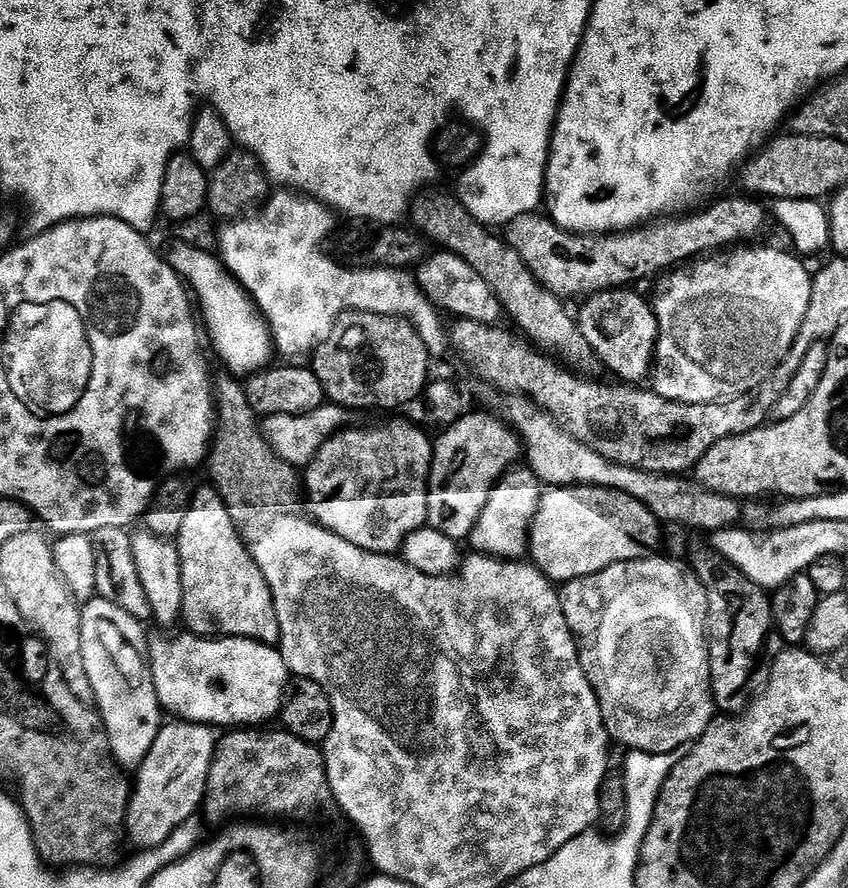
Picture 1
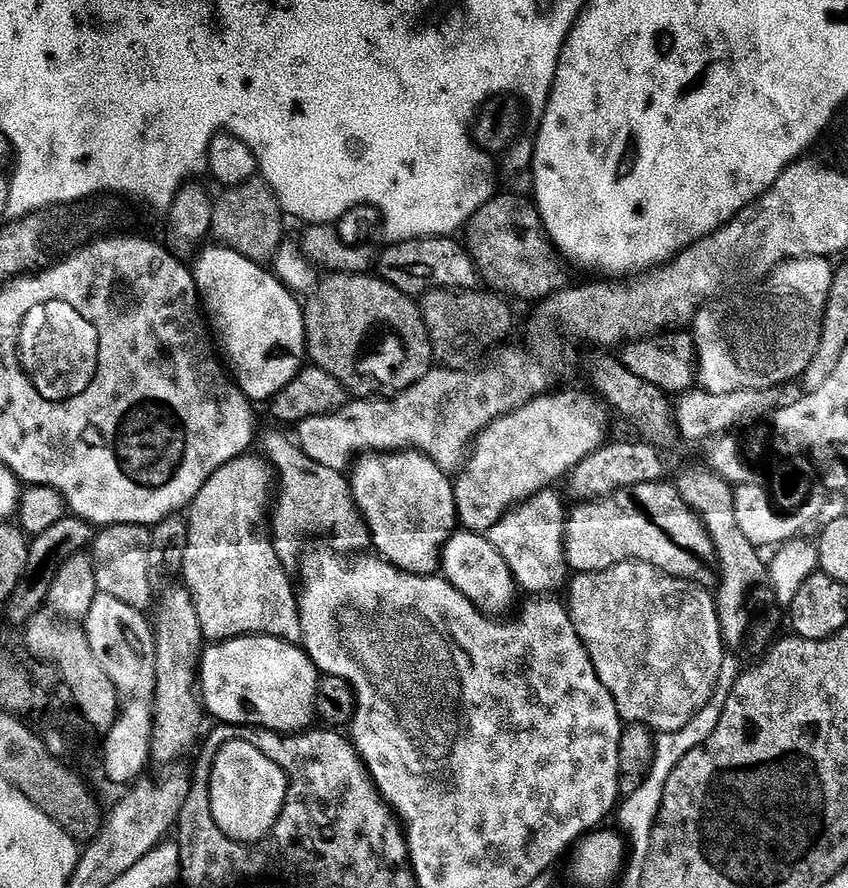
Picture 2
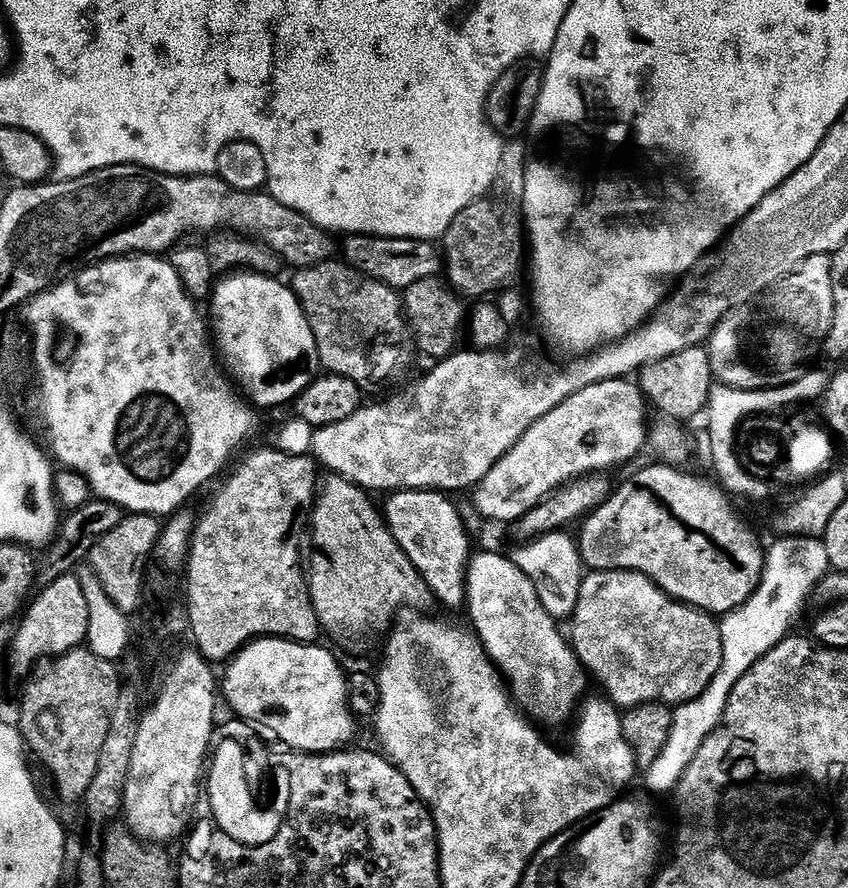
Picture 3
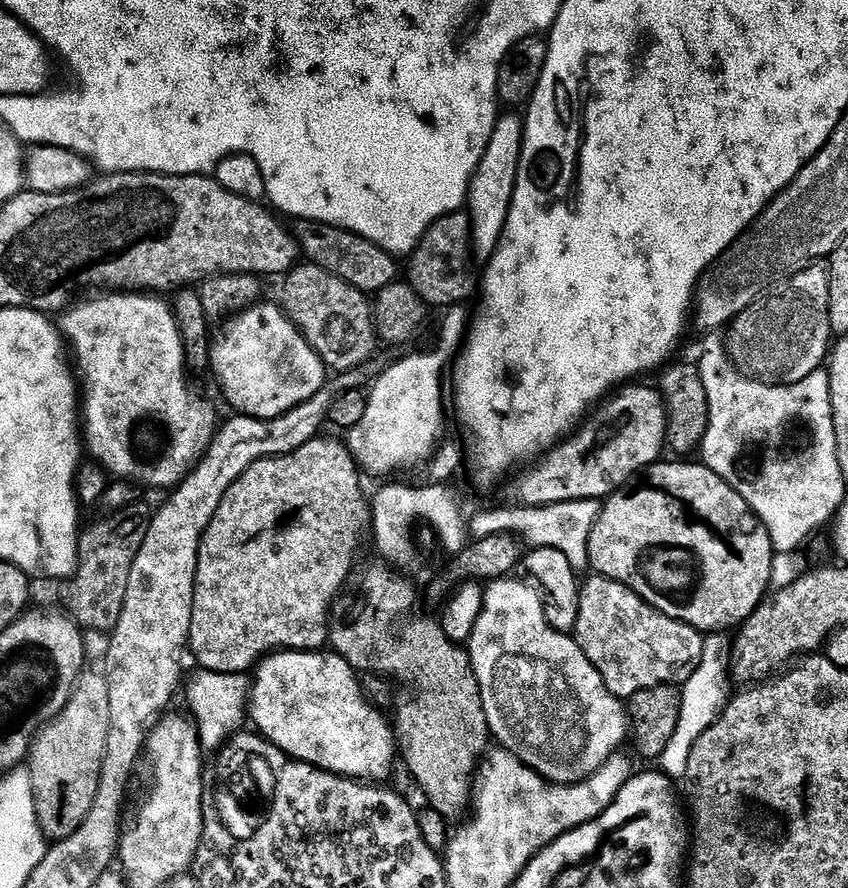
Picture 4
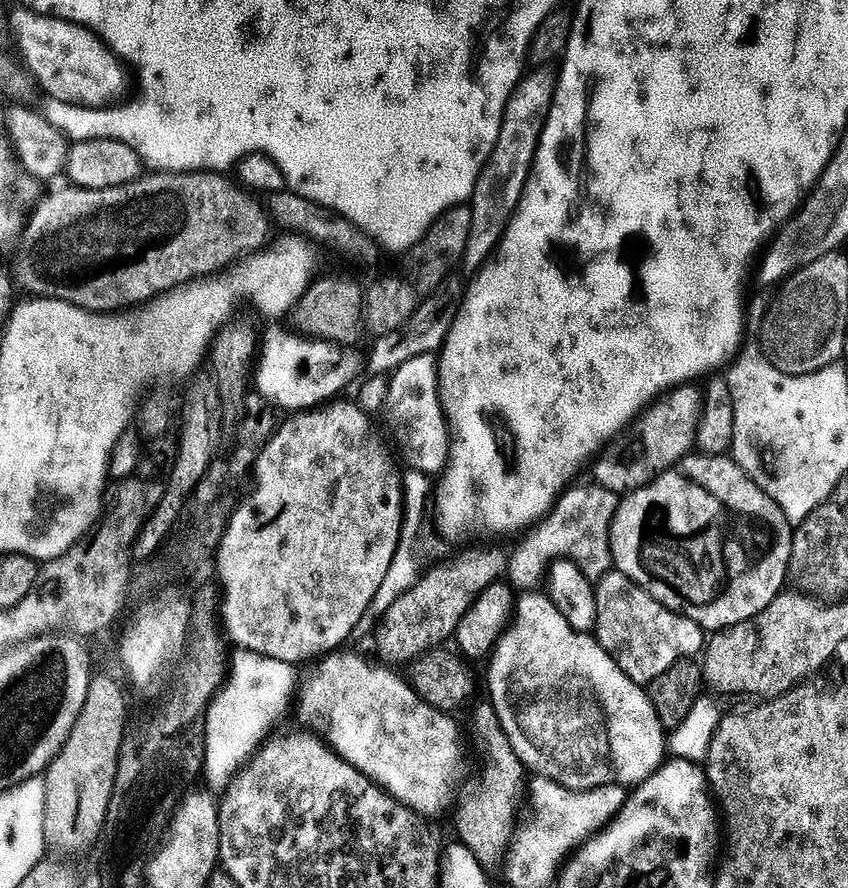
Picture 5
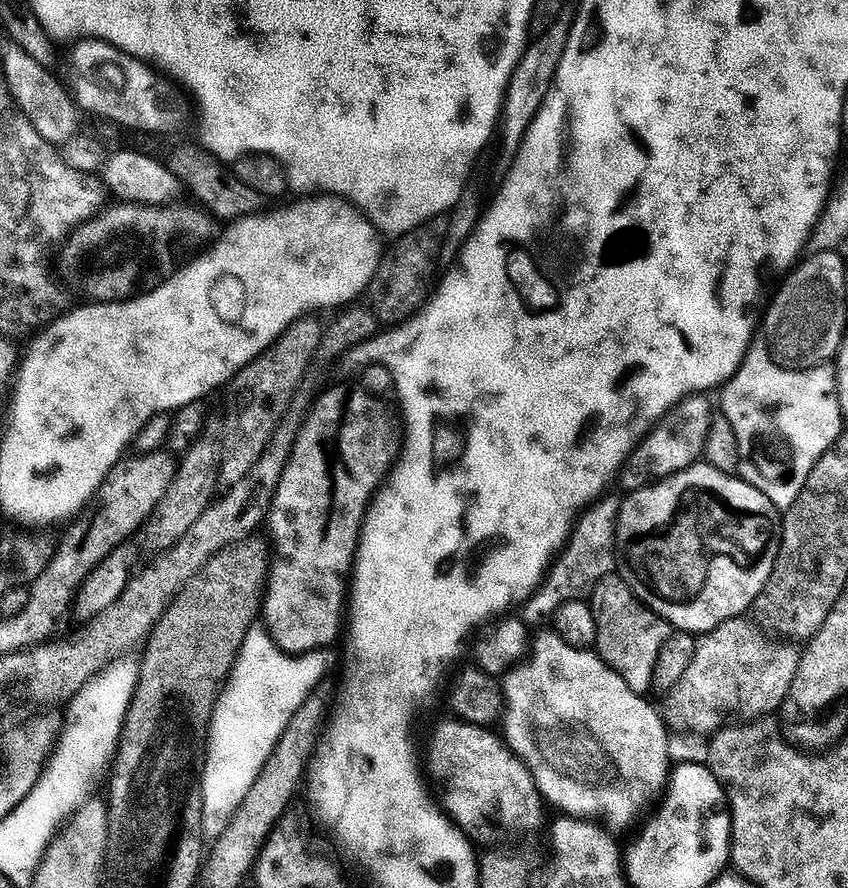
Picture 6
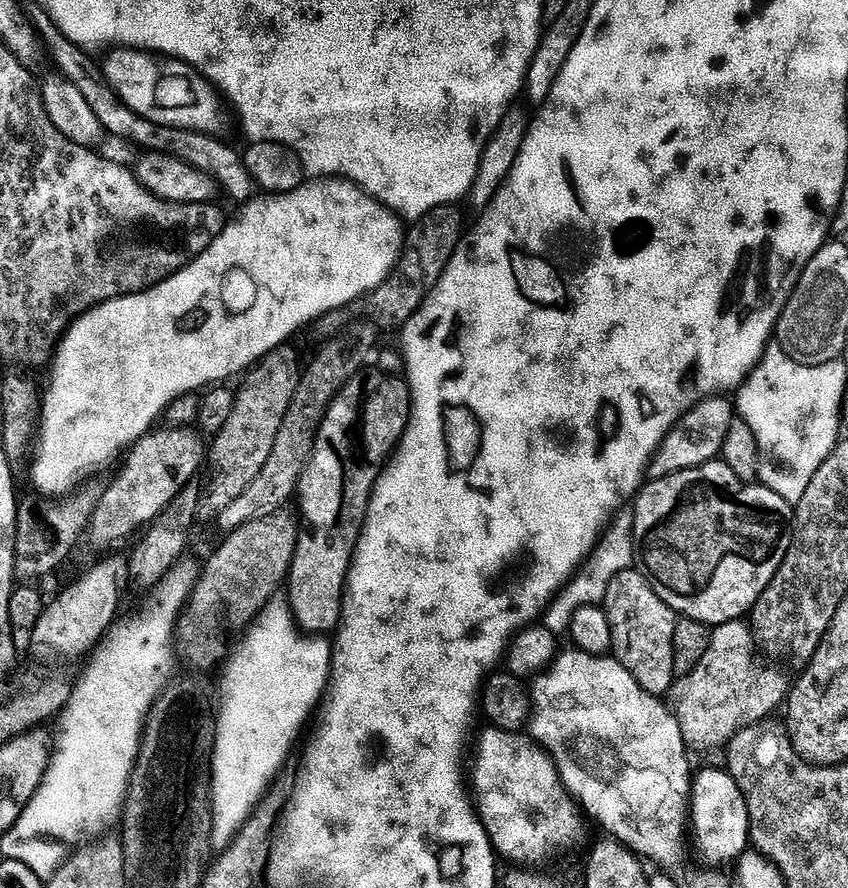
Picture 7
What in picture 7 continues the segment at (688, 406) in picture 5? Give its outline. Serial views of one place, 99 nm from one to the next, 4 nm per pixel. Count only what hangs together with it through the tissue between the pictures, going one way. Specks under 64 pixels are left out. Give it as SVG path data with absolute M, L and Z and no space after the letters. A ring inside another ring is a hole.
M723 395L714 396L695 404L680 421L675 424L661 442L660 449L652 455L646 473L649 481L661 480L670 474L678 474L682 470L697 468L717 459L724 451L726 434L730 434L730 426L734 419L734 404Z

